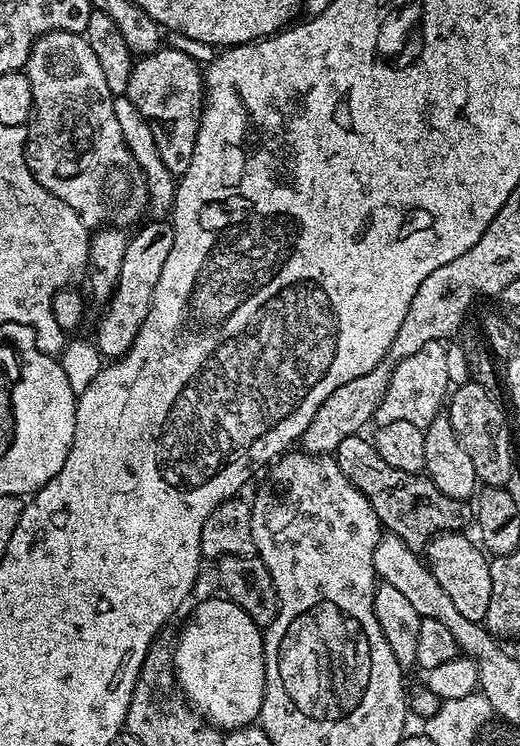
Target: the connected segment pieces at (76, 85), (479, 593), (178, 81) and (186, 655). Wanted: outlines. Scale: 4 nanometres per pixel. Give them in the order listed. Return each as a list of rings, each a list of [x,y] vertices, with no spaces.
[[[45,32],[36,37],[26,71],[32,95],[32,118],[26,125],[26,155],[34,178],[50,190],[50,194],[62,198],[89,229],[115,226],[124,230],[129,227],[127,224],[139,225],[148,212],[148,183],[134,162],[134,154],[130,154],[126,146],[122,126],[118,126],[118,114],[114,114],[112,91],[106,86],[102,66],[88,41],[79,32]]]
[[[457,530],[433,536],[426,545],[426,563],[454,602],[455,609],[471,622],[481,623],[486,618],[486,610],[490,610],[490,560],[485,549],[475,539],[467,540],[464,534]]]
[[[161,46],[149,56],[141,56],[135,61],[130,70],[130,82],[127,93],[130,102],[146,118],[150,126],[150,134],[154,134],[154,146],[158,146],[158,155],[166,165],[166,170],[177,178],[186,174],[192,165],[192,155],[196,145],[196,135],[200,125],[200,114],[204,111],[204,77],[202,75],[202,64],[199,64],[188,52],[180,48],[167,48]]]
[[[219,598],[220,600],[204,600],[192,612],[192,617],[184,624],[184,629],[180,632],[180,637],[176,640],[176,653],[170,661],[171,667],[176,673],[176,682],[180,686],[180,691],[184,693],[184,699],[204,717],[209,725],[215,726],[221,730],[231,730],[233,728],[246,728],[255,725],[260,718],[262,710],[262,698],[266,690],[266,666],[264,665],[264,634],[261,625],[254,622],[254,618],[250,618],[250,614],[246,614],[246,610],[242,610],[242,606],[238,606],[232,600],[227,598]]]

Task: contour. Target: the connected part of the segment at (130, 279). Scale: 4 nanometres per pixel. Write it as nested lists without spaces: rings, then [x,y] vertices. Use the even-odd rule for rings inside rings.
[[[156,218],[151,222],[153,224],[141,223],[131,233],[126,246],[126,258],[122,258],[122,270],[118,274],[116,288],[106,301],[108,309],[96,328],[96,336],[94,335],[94,343],[99,348],[101,357],[125,356],[134,338],[138,338],[138,330],[142,330],[146,314],[150,314],[154,286],[158,286],[158,278],[162,278],[162,266],[166,266],[166,257],[170,255],[170,246],[174,246],[176,233],[167,219]]]

